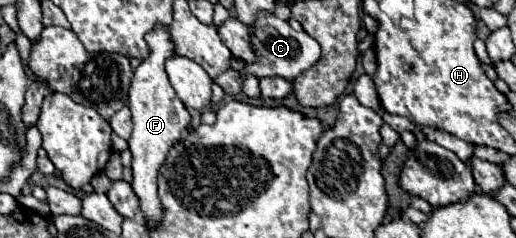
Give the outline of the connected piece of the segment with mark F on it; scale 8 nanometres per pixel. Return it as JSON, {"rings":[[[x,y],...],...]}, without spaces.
{"rings":[[[157,24],[151,32],[145,34],[149,56],[139,62],[135,68],[135,76],[131,80],[129,88],[129,110],[133,116],[133,134],[129,138],[129,148],[133,152],[133,188],[139,196],[139,210],[143,212],[145,220],[159,222],[159,216],[163,214],[159,196],[157,196],[157,172],[163,160],[167,158],[167,152],[173,144],[179,142],[183,130],[189,126],[191,116],[183,102],[177,98],[173,86],[169,84],[169,78],[165,74],[165,62],[167,58],[175,56],[175,44],[169,34],[169,28]]]}

